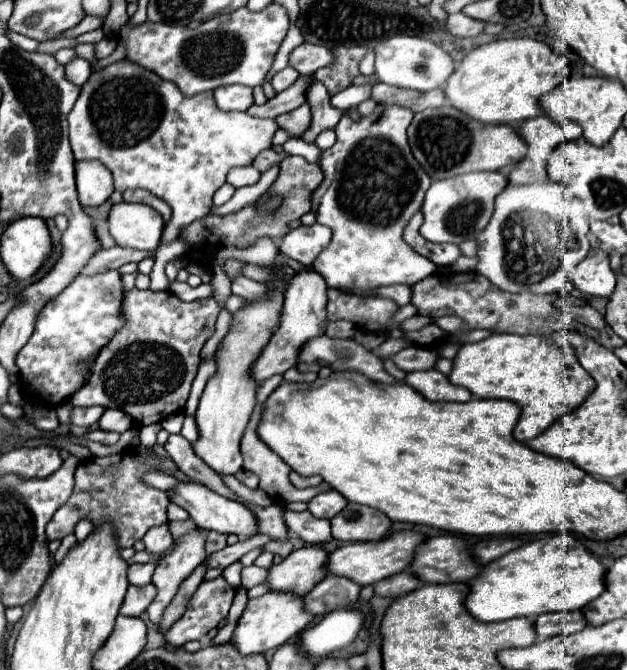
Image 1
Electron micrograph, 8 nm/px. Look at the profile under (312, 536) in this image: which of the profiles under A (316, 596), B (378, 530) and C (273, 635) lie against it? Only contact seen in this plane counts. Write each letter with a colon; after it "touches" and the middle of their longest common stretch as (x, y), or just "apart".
A: apart
B: touches (330, 529)
C: apart

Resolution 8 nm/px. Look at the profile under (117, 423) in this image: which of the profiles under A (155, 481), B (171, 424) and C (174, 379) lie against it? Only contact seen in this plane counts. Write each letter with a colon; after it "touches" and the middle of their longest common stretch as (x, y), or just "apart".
A: apart
B: apart
C: touches (125, 413)

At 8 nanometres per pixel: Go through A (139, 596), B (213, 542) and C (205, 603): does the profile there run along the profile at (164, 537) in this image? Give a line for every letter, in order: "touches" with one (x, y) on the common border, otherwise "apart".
A: apart
B: apart
C: apart

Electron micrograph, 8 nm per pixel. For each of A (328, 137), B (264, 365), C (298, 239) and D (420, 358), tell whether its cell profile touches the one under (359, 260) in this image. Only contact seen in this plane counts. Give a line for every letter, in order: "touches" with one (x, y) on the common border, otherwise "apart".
A: touches (334, 143)
B: touches (321, 276)
C: touches (327, 244)
D: apart

